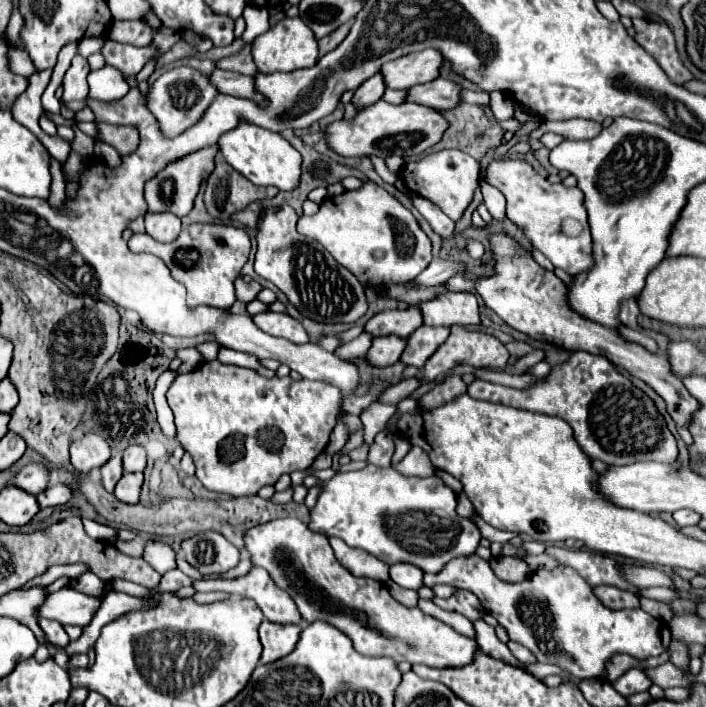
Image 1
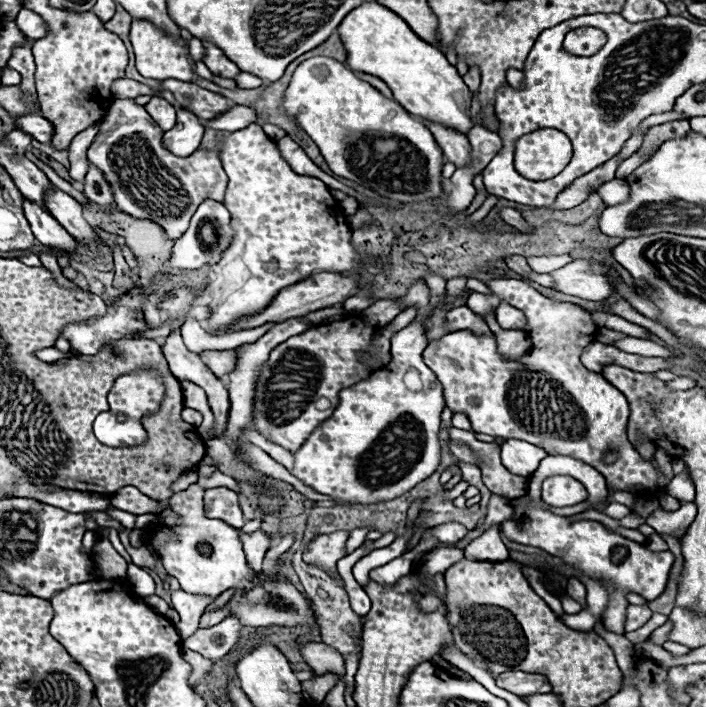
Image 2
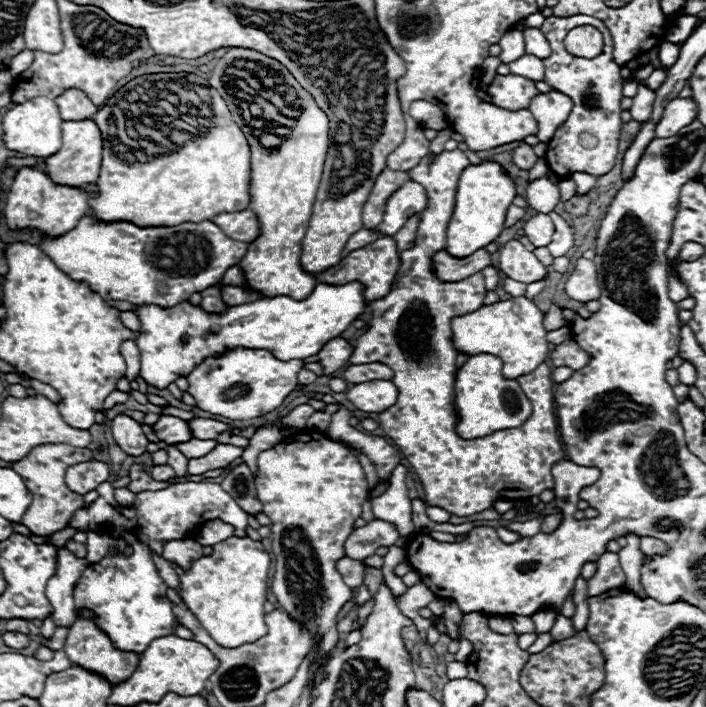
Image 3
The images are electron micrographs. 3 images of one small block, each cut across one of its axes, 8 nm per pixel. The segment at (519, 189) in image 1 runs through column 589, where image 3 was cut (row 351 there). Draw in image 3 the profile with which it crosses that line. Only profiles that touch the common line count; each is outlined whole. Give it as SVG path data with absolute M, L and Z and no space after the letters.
M234 348L218 358L204 358L204 364L198 364L188 374L188 394L204 412L232 420L250 420L278 408L284 402L284 398L298 386L296 374L300 372L300 368L302 360L282 362L268 350Z

